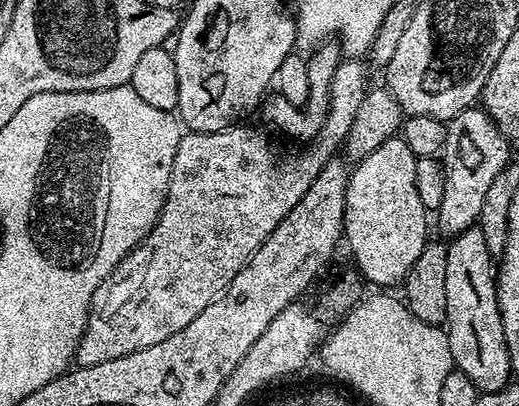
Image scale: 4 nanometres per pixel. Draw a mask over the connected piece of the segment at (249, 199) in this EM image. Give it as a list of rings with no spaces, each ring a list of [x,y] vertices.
[[[346,58],[339,63],[334,75],[335,86],[330,99],[330,113],[318,135],[299,152],[291,156],[278,156],[270,140],[258,128],[235,126],[219,132],[187,131],[178,143],[176,158],[172,162],[172,174],[168,182],[166,200],[149,234],[142,243],[130,251],[112,270],[112,274],[92,294],[90,317],[78,343],[76,360],[79,365],[109,362],[112,358],[124,358],[136,350],[156,346],[164,338],[172,338],[176,330],[184,330],[204,306],[218,299],[229,288],[232,278],[244,270],[248,258],[260,250],[262,243],[284,222],[288,210],[308,194],[308,186],[316,182],[316,174],[345,145],[348,130],[360,110],[368,91],[368,68],[361,59]]]

